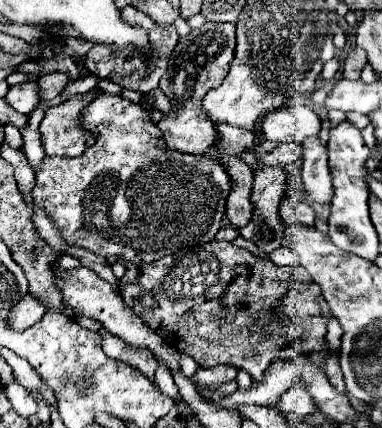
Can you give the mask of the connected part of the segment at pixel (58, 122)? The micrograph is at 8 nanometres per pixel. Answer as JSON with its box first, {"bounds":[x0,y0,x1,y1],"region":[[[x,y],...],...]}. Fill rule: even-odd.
{"bounds":[40,88,100,156],"region":[[[94,88],[88,94],[76,94],[64,104],[54,106],[46,112],[40,124],[40,134],[48,156],[80,156],[84,152],[84,146],[96,140],[96,136],[92,136],[92,132],[80,124],[80,112],[84,110],[84,104],[96,96],[96,92],[100,90]]]}

